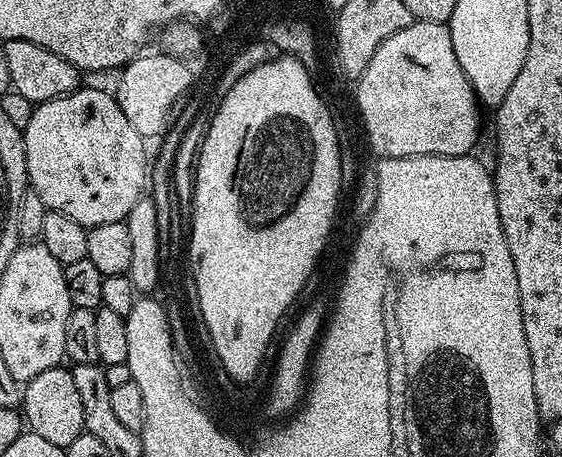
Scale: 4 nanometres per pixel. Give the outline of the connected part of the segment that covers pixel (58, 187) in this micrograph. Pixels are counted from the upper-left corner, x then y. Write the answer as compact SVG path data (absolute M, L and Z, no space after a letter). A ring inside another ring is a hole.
M108 93L76 94L73 98L64 98L40 107L32 115L32 121L24 135L32 189L41 194L47 207L67 212L67 216L75 216L75 220L79 220L84 226L126 221L135 204L146 193L146 143L135 132L135 128L131 128L131 124L123 120L123 112L119 112Z

